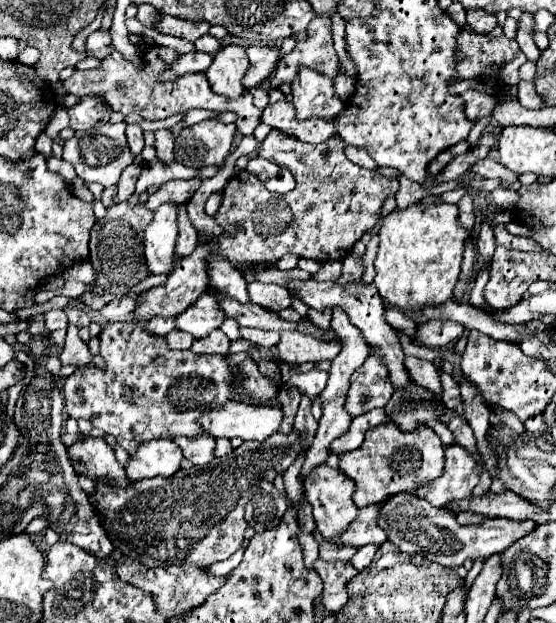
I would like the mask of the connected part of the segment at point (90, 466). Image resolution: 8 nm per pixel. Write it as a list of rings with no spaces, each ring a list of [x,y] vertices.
[[[81,437],[77,443],[67,447],[69,459],[77,465],[77,473],[87,477],[107,477],[115,485],[131,485],[125,477],[125,469],[117,463],[113,447],[109,447],[103,439]]]

